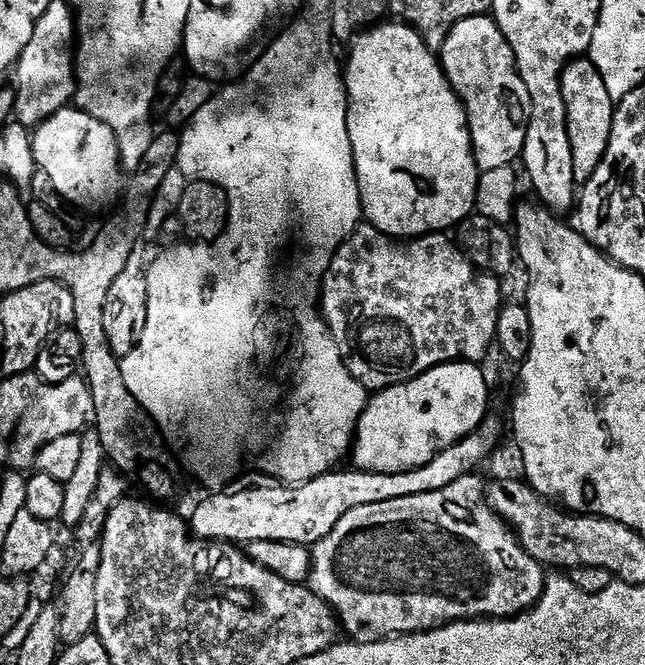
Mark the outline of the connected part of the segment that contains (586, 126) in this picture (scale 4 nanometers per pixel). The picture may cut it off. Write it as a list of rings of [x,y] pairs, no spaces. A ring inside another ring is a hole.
[[[587,58],[571,60],[564,67],[560,81],[562,102],[566,102],[568,115],[570,154],[574,154],[574,178],[577,185],[583,186],[588,183],[594,170],[598,170],[606,154],[606,146],[610,146],[610,130],[616,109],[610,98],[610,90],[606,90],[606,82],[602,82],[602,74],[598,74],[592,60]]]

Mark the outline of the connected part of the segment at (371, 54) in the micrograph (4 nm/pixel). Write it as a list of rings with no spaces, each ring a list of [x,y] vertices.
[[[380,22],[359,33],[351,41],[348,52],[348,65],[342,68],[344,77],[344,93],[348,96],[348,125],[350,126],[350,146],[354,150],[354,166],[356,181],[360,191],[360,207],[367,223],[373,224],[387,236],[397,238],[415,238],[429,234],[444,234],[464,223],[476,212],[476,195],[480,185],[480,167],[476,164],[476,155],[472,149],[472,135],[468,129],[468,115],[464,103],[456,96],[452,83],[446,78],[444,69],[440,67],[437,53],[422,42],[422,38],[413,28],[403,22]]]

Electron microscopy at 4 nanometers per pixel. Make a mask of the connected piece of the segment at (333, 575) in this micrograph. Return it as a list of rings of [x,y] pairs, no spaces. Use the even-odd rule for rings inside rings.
[[[479,475],[463,476],[458,482],[450,482],[450,486],[442,486],[442,490],[434,490],[426,494],[414,494],[406,498],[394,498],[390,502],[374,502],[370,506],[358,506],[358,510],[350,510],[311,549],[312,575],[310,587],[317,596],[322,597],[333,613],[338,617],[339,623],[349,632],[351,639],[357,644],[369,644],[373,638],[391,638],[413,632],[428,632],[431,628],[439,628],[445,624],[454,624],[458,620],[474,620],[477,618],[507,618],[518,616],[521,612],[535,606],[544,592],[546,583],[546,568],[531,556],[516,538],[504,519],[492,509],[486,499],[485,481],[479,480]]]

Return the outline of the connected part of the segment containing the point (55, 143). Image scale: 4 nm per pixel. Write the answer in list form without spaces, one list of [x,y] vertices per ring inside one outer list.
[[[69,106],[36,125],[31,140],[37,169],[50,174],[50,182],[54,182],[58,194],[72,204],[89,210],[119,190],[120,151],[114,130],[106,122],[100,122],[81,108]]]

